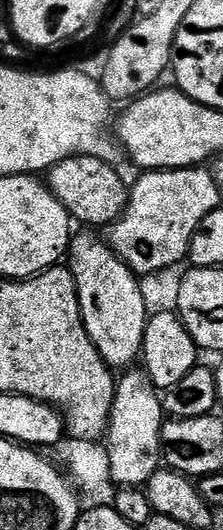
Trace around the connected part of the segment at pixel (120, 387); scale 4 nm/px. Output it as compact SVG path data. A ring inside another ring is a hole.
M143 368L125 369L116 379L114 404L110 408L106 431L106 449L110 458L109 476L117 487L143 487L150 476L161 469L160 433L165 421L164 403L156 385L150 380L148 371Z

